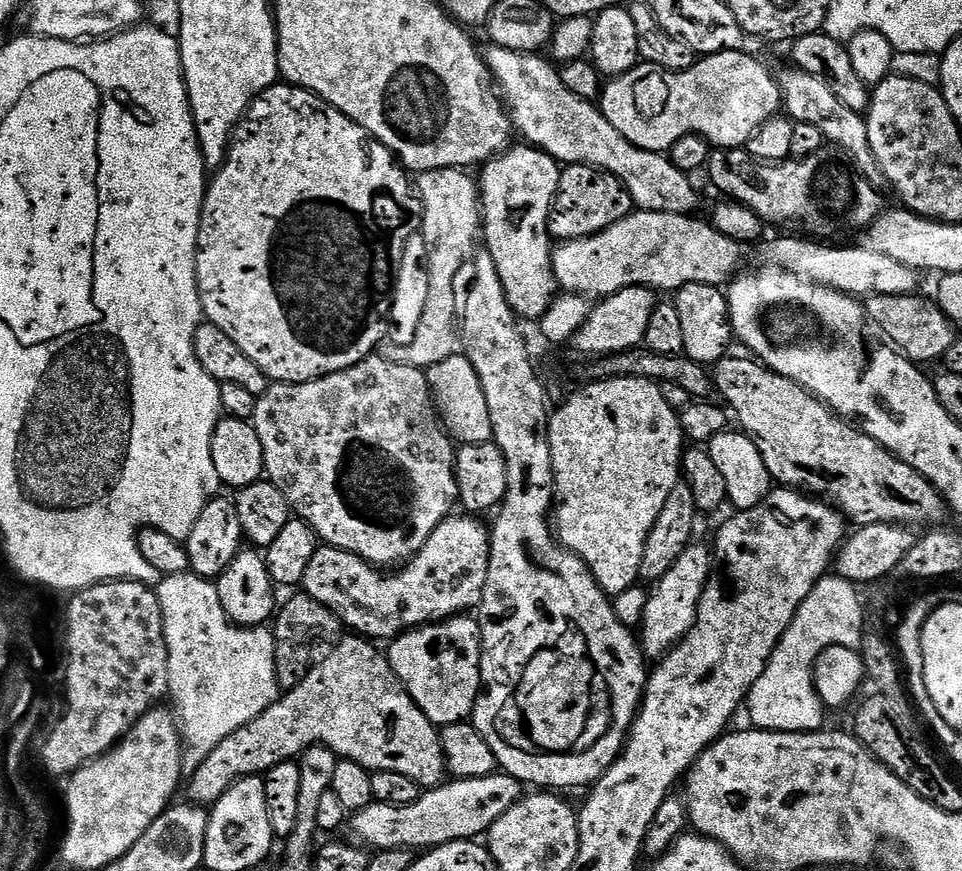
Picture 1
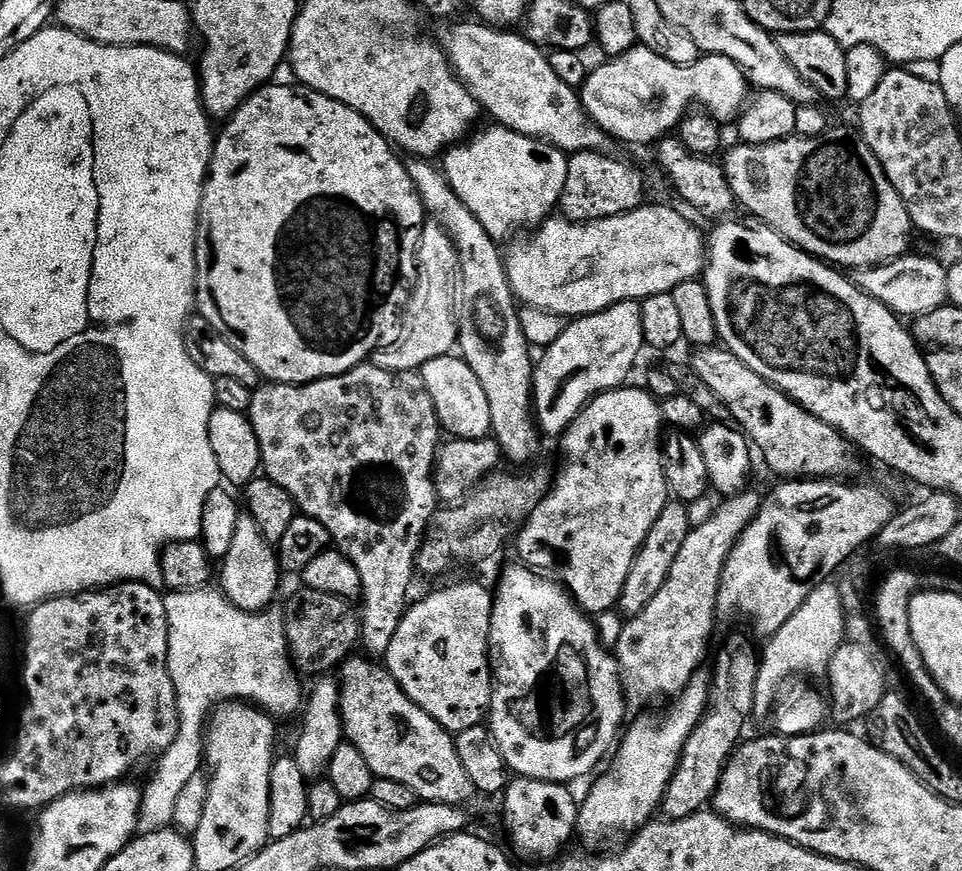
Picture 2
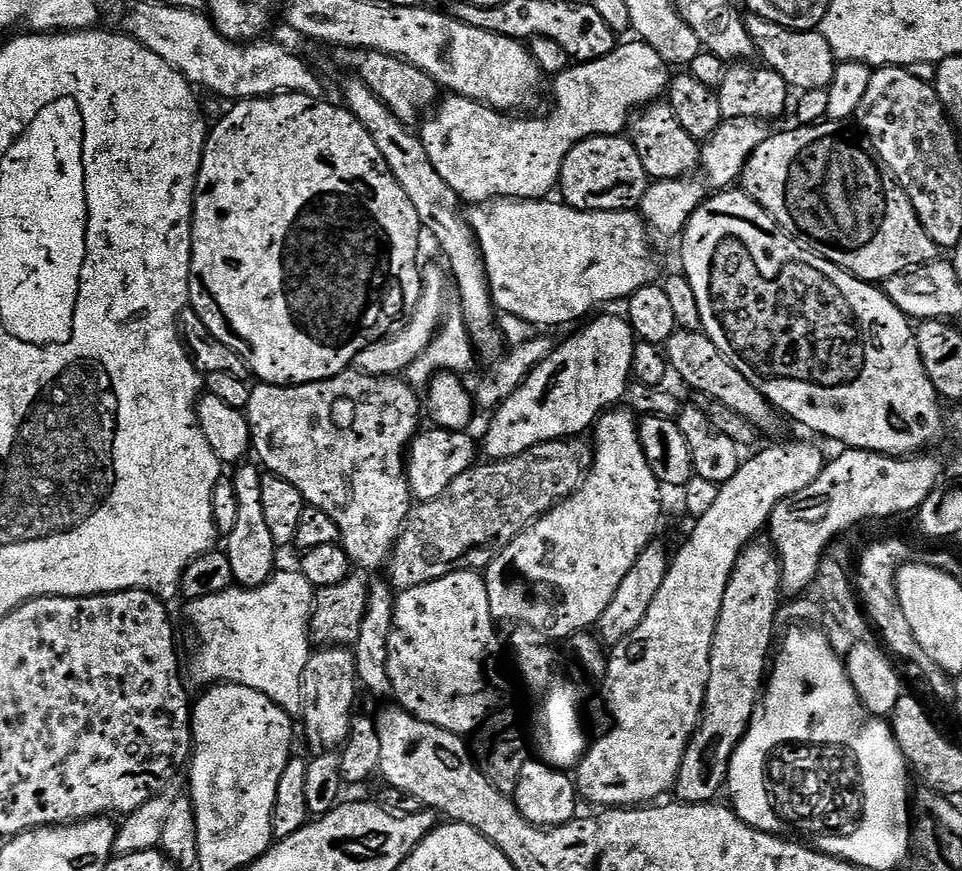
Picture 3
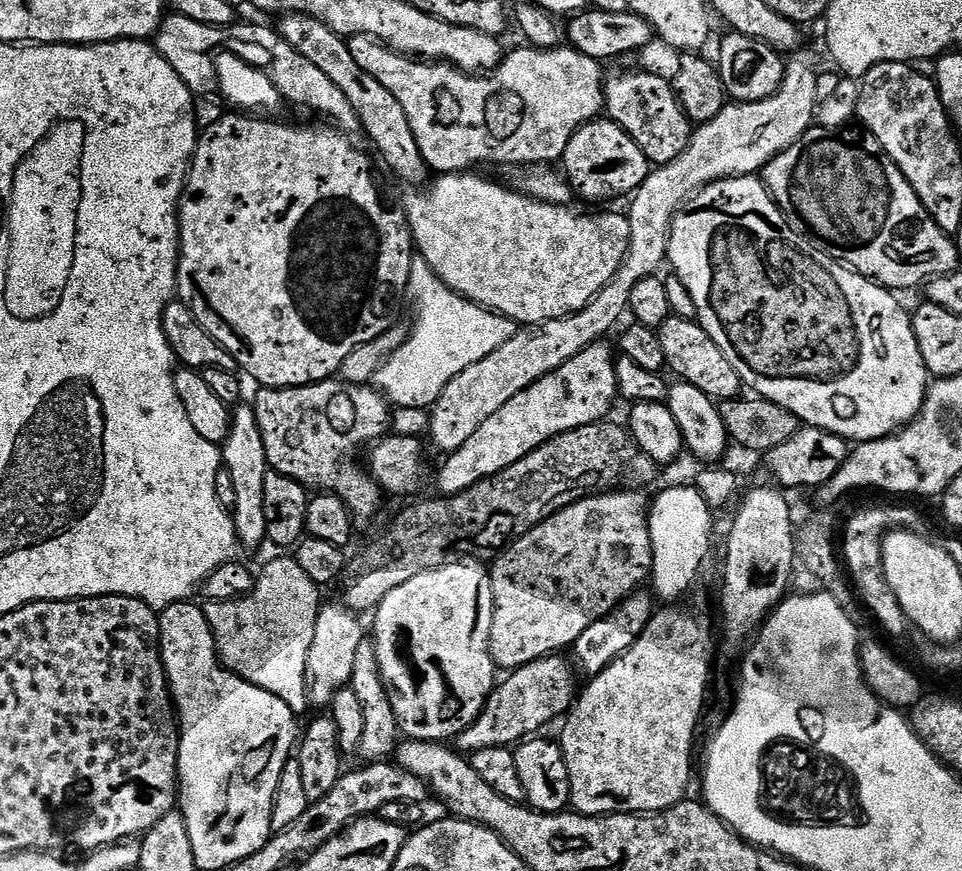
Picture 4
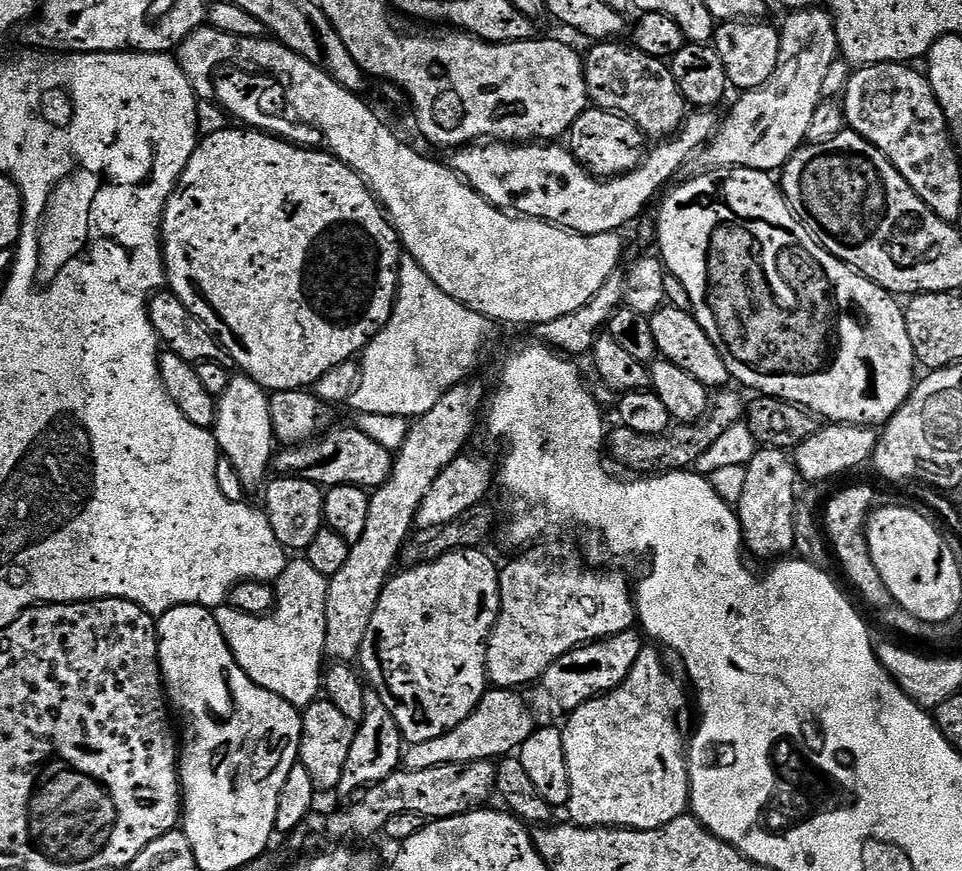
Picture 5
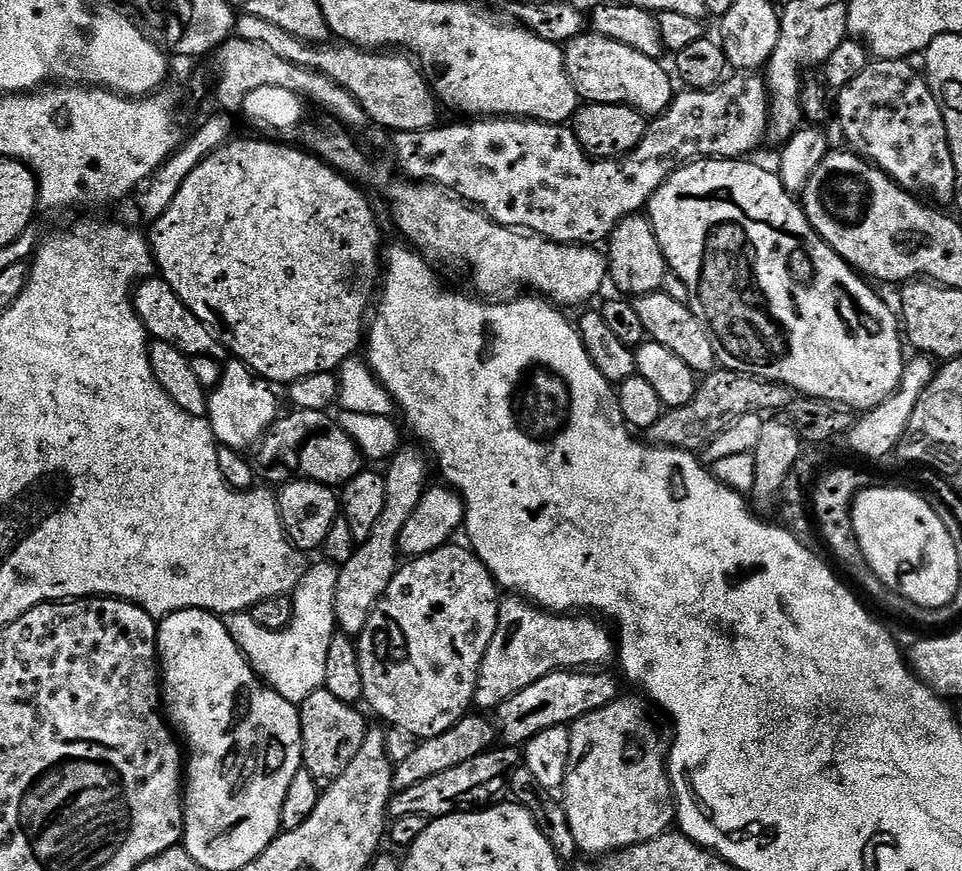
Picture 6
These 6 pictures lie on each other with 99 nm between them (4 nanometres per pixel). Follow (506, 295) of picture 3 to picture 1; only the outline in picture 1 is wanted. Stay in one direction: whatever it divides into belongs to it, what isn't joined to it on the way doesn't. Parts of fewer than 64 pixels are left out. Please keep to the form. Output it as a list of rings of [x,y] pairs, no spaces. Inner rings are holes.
[[[636,210],[631,216],[622,218],[614,226],[610,226],[598,234],[581,240],[563,241],[552,254],[552,269],[556,275],[557,285],[565,293],[589,298],[613,296],[615,292],[621,292],[627,288],[675,290],[694,282],[717,286],[727,285],[741,271],[741,245],[737,241],[726,238],[726,234],[713,228],[707,219],[695,220],[696,218],[692,214],[679,216],[669,212]]]

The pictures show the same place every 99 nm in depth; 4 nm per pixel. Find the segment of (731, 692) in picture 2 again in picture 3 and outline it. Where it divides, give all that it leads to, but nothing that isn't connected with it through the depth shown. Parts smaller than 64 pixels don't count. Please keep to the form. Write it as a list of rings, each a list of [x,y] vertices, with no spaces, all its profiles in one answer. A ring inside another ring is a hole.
[[[749,543],[741,552],[728,579],[726,594],[722,594],[722,610],[718,614],[718,626],[714,626],[714,642],[710,646],[710,678],[704,695],[704,709],[700,711],[700,724],[695,734],[688,740],[686,754],[682,754],[682,766],[678,770],[674,789],[675,799],[681,804],[706,804],[715,801],[719,792],[721,795],[734,750],[742,742],[752,715],[762,699],[762,681],[770,664],[772,635],[776,632],[776,611],[780,608],[782,597],[782,574],[780,557],[767,543],[760,543]]]

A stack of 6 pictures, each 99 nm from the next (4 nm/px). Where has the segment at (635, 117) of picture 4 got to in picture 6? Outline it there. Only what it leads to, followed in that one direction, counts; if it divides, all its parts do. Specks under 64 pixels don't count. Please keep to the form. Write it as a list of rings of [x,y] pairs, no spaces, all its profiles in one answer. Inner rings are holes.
[[[591,30],[585,31],[583,36],[576,36],[563,45],[563,49],[564,69],[581,101],[630,106],[645,118],[660,116],[670,106],[674,95],[673,77],[670,72],[668,77],[657,57],[638,54],[638,50],[630,50],[630,46],[622,46],[622,42],[614,42],[614,38],[597,36]]]

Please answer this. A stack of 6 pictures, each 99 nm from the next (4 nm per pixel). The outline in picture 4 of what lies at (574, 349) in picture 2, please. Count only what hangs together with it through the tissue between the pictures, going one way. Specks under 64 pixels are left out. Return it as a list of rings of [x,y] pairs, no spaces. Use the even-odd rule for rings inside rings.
[[[608,342],[591,344],[582,350],[582,354],[576,354],[558,370],[543,376],[538,382],[534,382],[526,390],[522,390],[494,418],[486,418],[478,430],[474,430],[474,435],[467,442],[462,442],[458,451],[451,453],[448,460],[440,468],[440,473],[436,476],[436,484],[440,487],[439,495],[447,498],[449,496],[458,496],[470,490],[478,482],[514,466],[522,458],[526,458],[536,448],[541,448],[548,440],[556,436],[561,436],[567,432],[575,432],[577,428],[587,424],[599,424],[605,419],[604,416],[612,408],[612,403],[617,403],[618,393],[616,390],[616,358],[617,353],[612,352]]]

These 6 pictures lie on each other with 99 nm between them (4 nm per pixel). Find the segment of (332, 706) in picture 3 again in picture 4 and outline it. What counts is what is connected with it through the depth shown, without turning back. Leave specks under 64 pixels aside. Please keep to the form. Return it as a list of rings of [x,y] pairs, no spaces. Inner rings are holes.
[[[325,603],[321,607],[314,626],[314,643],[310,645],[310,655],[306,657],[308,703],[313,709],[320,708],[316,710],[335,704],[337,696],[351,685],[354,658],[358,655],[358,646],[362,646],[366,638],[364,624],[360,621],[363,619],[351,607],[340,604]]]

